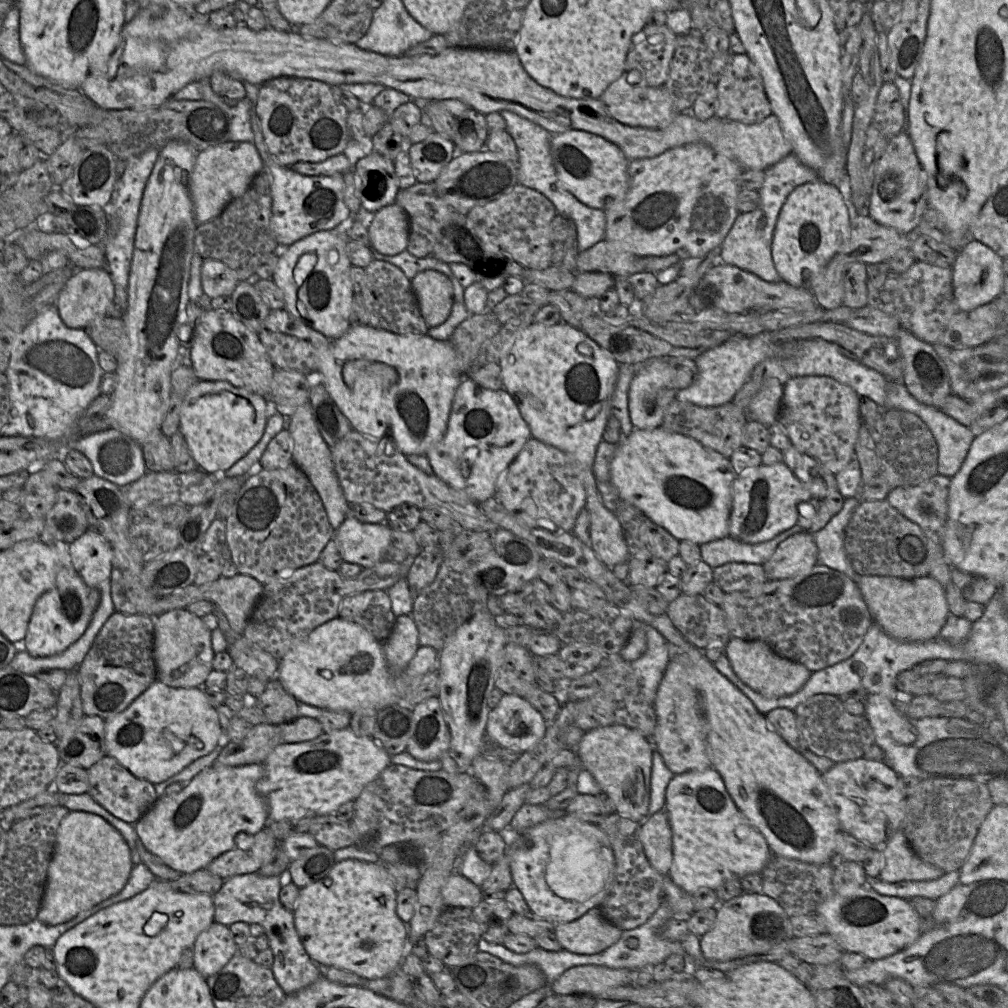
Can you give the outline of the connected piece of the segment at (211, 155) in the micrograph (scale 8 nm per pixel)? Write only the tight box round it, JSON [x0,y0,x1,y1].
[189,141,264,224]

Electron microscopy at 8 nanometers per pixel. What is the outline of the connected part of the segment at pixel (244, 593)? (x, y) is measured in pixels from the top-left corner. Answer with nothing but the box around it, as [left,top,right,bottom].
[156,573,263,635]

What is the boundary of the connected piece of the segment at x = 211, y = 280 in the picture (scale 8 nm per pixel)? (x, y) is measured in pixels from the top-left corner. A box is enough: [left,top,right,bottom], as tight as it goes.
[201,259,238,298]

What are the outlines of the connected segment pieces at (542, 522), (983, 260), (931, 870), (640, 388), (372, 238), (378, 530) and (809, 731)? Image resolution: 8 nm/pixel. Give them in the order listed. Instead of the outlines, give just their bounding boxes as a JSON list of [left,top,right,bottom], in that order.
[[493,437,586,532],[952,239,1003,312],[880,830,943,883],[628,358,676,430],[368,204,409,256],[334,516,391,568],[794,694,875,763]]

